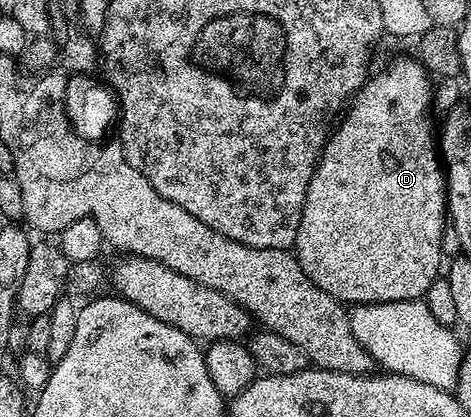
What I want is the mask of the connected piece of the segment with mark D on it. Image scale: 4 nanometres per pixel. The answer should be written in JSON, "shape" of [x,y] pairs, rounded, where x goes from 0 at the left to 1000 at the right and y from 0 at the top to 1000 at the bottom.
{"shape":[[[879,134],[847,137],[798,185],[796,177],[781,182],[771,197],[771,211],[754,225],[741,259],[726,273],[728,293],[724,281],[703,326],[694,331],[694,348],[665,410],[665,429],[656,429],[656,458],[648,468],[639,535],[631,544],[631,573],[622,590],[639,650],[648,650],[648,659],[656,659],[656,669],[665,669],[665,679],[673,679],[682,698],[690,698],[690,707],[707,707],[707,717],[745,736],[798,731],[803,722],[885,722],[904,715],[911,688],[934,664],[936,638],[945,626],[938,607],[938,554],[953,537],[949,420],[928,355],[928,309],[921,297],[915,302],[915,271],[919,273],[919,194],[907,165]]]}

